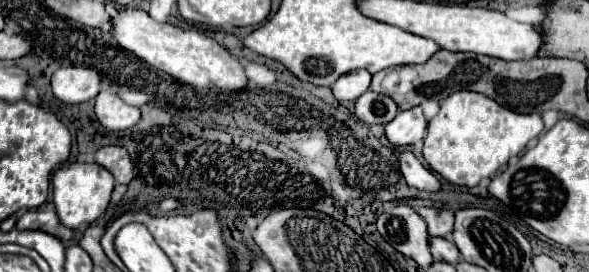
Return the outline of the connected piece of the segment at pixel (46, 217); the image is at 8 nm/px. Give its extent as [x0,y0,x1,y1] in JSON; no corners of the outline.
[16,209,74,241]

